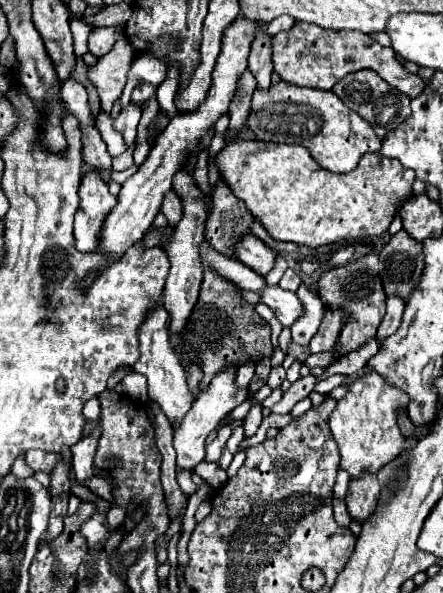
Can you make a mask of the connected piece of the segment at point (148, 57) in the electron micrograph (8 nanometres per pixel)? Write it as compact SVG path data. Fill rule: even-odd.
M140 52L136 58L134 58L134 64L130 68L130 74L128 74L128 84L122 92L122 106L126 106L130 102L130 94L134 90L134 86L142 80L150 82L150 84L158 87L166 79L166 64L156 58L154 54L148 54L148 52Z

